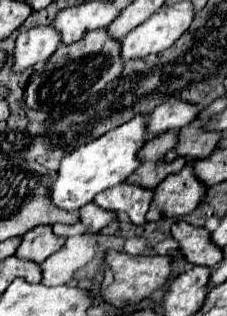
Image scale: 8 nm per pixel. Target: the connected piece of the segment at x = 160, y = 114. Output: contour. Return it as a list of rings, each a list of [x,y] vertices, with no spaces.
[[[175,97],[161,103],[149,117],[149,125],[147,125],[149,137],[155,137],[169,129],[181,129],[183,125],[189,125],[193,119],[197,119],[199,111],[201,109],[195,103],[181,101]]]

